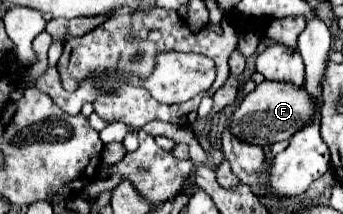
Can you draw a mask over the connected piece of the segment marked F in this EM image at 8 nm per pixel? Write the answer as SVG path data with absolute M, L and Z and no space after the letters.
M263 81L243 97L239 107L229 117L227 125L229 125L229 131L239 141L267 147L269 143L291 139L291 135L297 133L313 117L313 113L315 113L313 99L305 95L303 87L295 89L295 87L285 87L285 83L277 83L277 81Z

